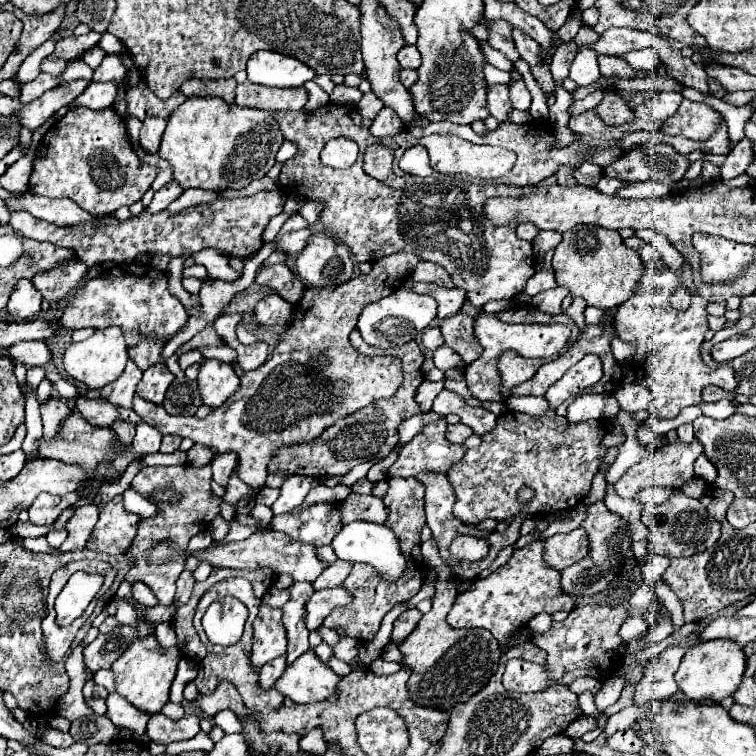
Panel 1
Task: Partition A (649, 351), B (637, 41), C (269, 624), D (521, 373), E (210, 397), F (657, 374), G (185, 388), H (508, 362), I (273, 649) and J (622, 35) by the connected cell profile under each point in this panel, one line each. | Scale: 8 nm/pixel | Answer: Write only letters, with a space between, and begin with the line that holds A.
A F
B J
C I
D H
E
G

